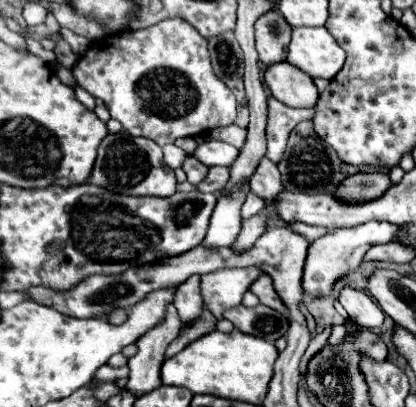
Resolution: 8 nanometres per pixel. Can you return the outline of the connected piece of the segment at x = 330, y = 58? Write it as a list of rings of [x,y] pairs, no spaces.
[[[324,26],[292,30],[292,42],[288,46],[286,60],[304,70],[308,76],[332,80],[344,66],[344,58],[344,50]]]

